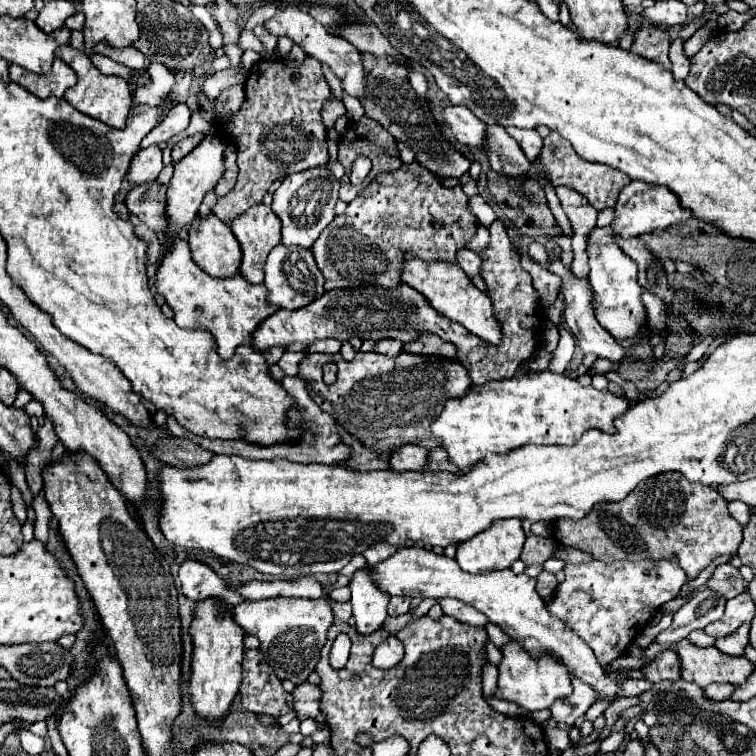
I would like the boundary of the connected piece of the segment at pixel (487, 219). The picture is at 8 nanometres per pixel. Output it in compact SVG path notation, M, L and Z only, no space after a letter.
M481 195L469 198L471 212L477 217L479 223L489 227L496 219L496 215L490 205Z

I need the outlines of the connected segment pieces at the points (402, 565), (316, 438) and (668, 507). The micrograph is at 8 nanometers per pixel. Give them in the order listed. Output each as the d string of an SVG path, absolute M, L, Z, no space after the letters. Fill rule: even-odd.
M398 547L398 551L368 567L370 577L374 585L378 585L388 595L406 595L406 597L454 597L460 599L478 611L482 611L492 623L496 623L504 633L510 635L510 639L516 639L528 653L538 657L540 653L550 653L558 657L574 677L582 679L590 687L594 687L600 695L600 699L614 699L618 693L618 685L610 681L600 663L596 661L592 649L572 629L568 629L560 619L552 617L536 593L536 579L528 577L526 573L516 575L510 569L504 571L490 571L482 575L470 575L462 571L456 563L456 559L448 559L446 555L436 555L434 551L420 549L420 547Z
M284 377L282 381L282 387L298 401L298 409L292 409L290 411L290 425L300 425L306 429L304 437L300 439L300 443L296 445L272 445L272 447L258 447L258 445L250 445L242 439L238 441L224 441L224 439L200 439L196 435L190 435L186 433L172 417L168 417L168 429L174 437L186 437L198 445L202 445L204 449L212 451L212 453L234 453L234 455L242 455L242 457L248 457L248 459L288 459L288 461L298 461L298 463L324 463L324 465L344 465L350 455L352 455L352 447L346 445L338 433L338 427L336 427L336 421L332 419L332 415L324 413L314 401L312 397L308 395L306 391L306 385L300 377Z
M660 473L656 477L650 477L648 481L642 481L634 491L628 493L624 501L600 503L592 507L592 511L580 521L568 521L568 519L556 521L554 537L558 543L586 551L604 563L612 563L620 559L662 561L662 559L676 557L680 567L686 571L688 581L692 581L718 555L738 551L738 545L742 541L742 525L728 513L726 501L716 493L716 489L700 483L692 483L686 477L680 477L680 473Z

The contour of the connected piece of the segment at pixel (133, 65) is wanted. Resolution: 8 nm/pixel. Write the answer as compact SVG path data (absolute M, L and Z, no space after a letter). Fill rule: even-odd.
M100 42L96 44L94 51L106 55L106 57L110 57L112 61L122 63L122 65L126 65L126 67L130 67L130 69L136 69L136 71L146 71L148 65L150 65L148 59L146 59L138 49L134 49L134 47L114 49L114 47L110 47L108 43Z

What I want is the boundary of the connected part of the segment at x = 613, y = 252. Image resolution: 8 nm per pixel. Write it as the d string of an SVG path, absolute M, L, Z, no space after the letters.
M588 243L586 245L588 263L590 263L590 285L596 293L596 319L598 323L614 337L614 339L630 339L638 335L638 327L644 325L646 309L640 301L642 287L638 285L638 267L636 263L628 261L628 255L622 253L622 249L612 245L598 245Z

